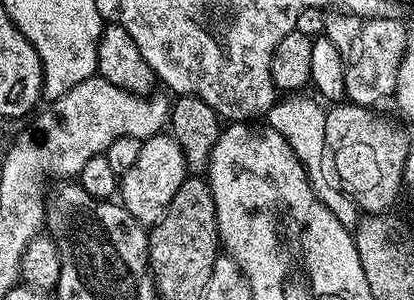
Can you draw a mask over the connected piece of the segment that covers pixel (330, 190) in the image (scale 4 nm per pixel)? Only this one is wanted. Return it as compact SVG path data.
M290 94L281 100L275 101L275 104L268 113L270 126L276 129L285 141L292 146L292 150L296 154L298 161L305 167L306 175L310 179L310 187L318 199L323 204L329 206L338 219L347 219L347 206L350 206L352 201L329 178L325 170L327 153L326 143L324 142L324 131L327 122L325 107L315 97L312 97L312 99L302 95L306 94Z

